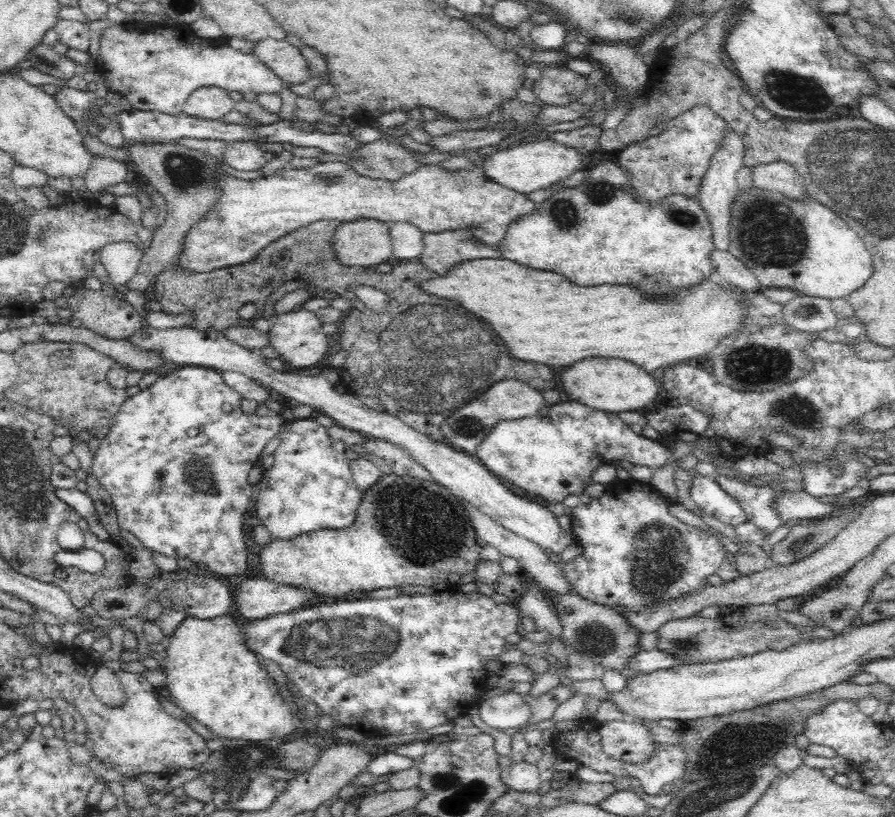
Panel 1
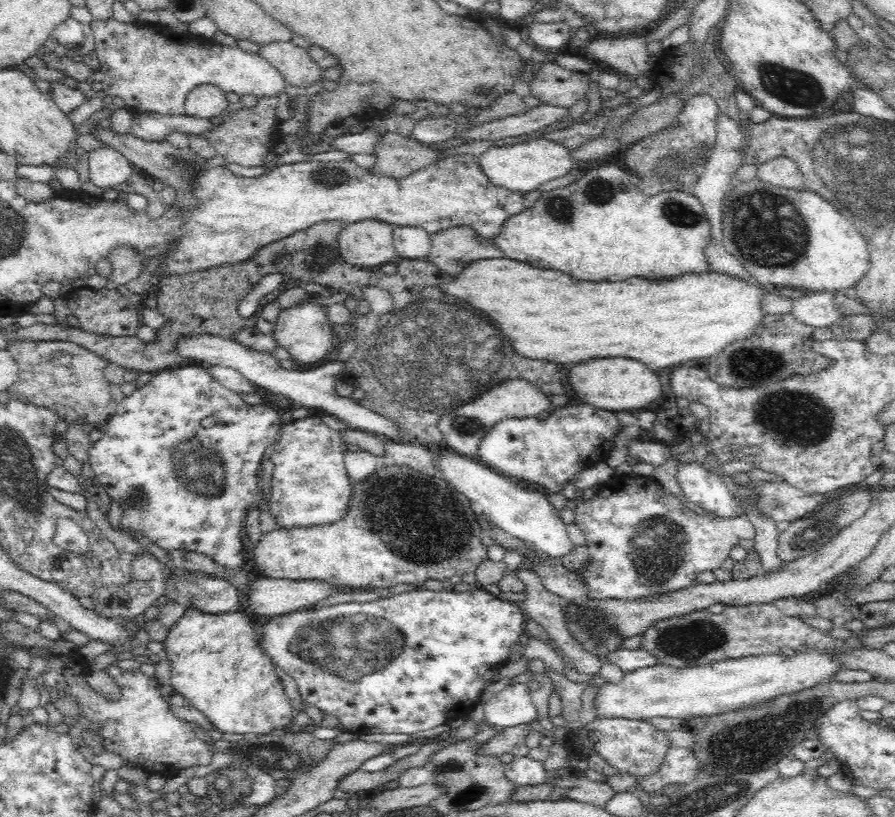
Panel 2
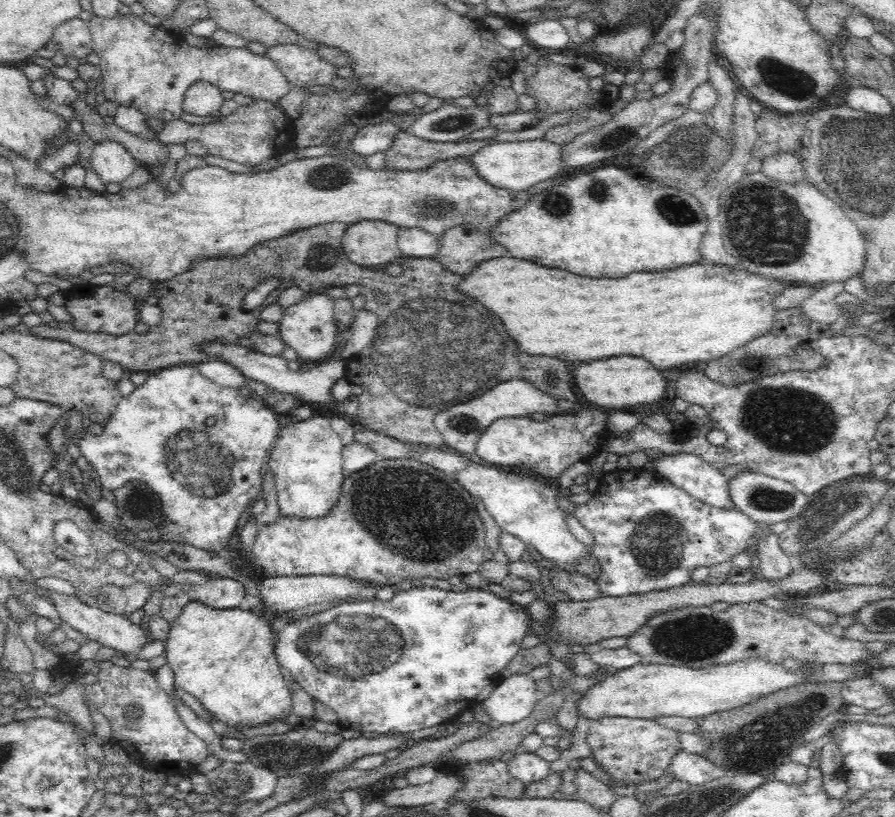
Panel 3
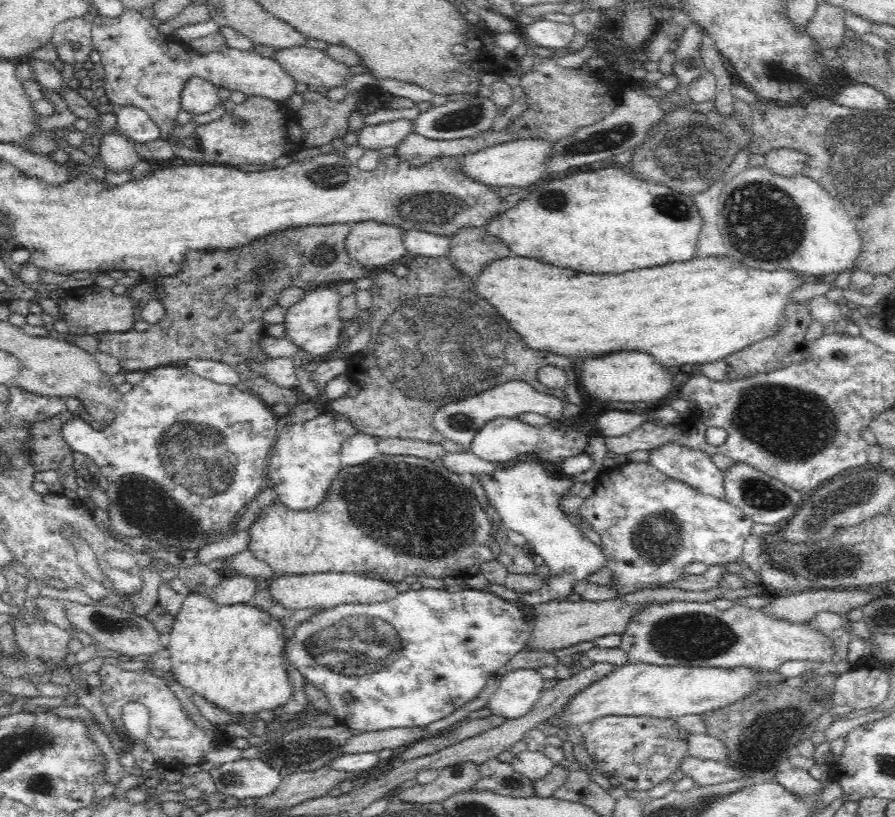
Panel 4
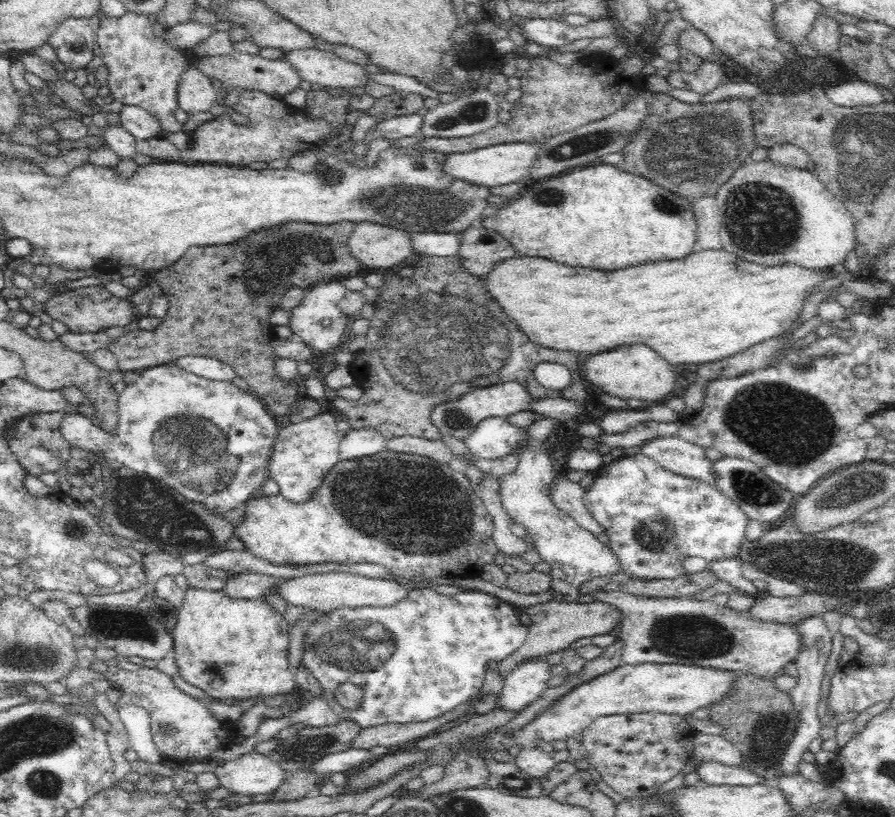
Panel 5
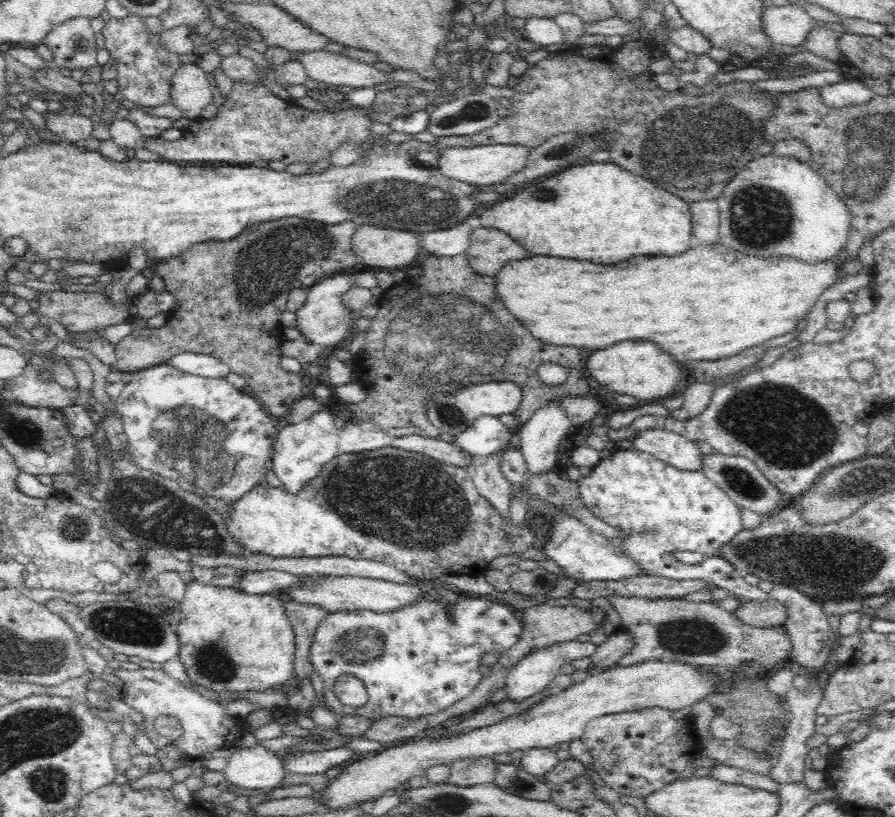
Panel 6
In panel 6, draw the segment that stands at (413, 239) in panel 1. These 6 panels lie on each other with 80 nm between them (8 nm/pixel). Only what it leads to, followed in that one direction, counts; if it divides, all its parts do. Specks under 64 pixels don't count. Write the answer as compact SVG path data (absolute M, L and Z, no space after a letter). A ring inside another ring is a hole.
M464 221L450 228L434 230L419 235L419 246L436 256L456 256L466 253L474 229Z

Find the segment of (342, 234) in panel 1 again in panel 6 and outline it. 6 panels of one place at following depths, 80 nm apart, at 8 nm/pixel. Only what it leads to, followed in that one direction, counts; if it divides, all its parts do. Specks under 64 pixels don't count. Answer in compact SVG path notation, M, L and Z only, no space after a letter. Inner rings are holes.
M357 226L351 238L352 250L361 259L361 266L394 270L412 267L418 251L419 233L412 230Z

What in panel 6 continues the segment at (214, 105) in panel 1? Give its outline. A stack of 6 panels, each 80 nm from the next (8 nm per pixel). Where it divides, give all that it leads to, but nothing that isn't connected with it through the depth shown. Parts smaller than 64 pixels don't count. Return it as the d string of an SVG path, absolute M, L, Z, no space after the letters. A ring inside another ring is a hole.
M196 63L180 65L170 78L170 91L172 104L187 121L199 117L202 108L213 102L206 72Z

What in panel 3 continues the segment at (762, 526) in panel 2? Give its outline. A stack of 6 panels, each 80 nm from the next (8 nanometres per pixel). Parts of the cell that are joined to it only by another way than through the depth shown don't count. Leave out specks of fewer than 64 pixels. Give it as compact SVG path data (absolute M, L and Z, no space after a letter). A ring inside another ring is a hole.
M762 531L755 544L757 576L770 581L781 581L796 570L793 557L787 555L780 546L779 536Z

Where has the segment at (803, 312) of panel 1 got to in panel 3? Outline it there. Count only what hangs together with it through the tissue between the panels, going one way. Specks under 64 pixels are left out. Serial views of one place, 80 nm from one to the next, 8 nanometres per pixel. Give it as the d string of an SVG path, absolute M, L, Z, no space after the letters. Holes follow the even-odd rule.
M845 280L844 282L826 283L823 288L814 292L810 298L801 302L800 306L804 309L804 315L810 321L833 325L842 312L835 297L845 290L845 285Z

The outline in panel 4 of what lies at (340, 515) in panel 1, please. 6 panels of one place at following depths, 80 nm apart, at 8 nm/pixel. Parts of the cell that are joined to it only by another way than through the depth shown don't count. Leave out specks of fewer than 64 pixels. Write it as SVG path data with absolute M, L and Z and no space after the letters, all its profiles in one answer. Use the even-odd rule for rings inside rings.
M319 414L306 422L288 424L279 432L278 439L269 454L266 478L271 480L277 500L290 510L310 510L324 500L334 474L340 468L343 438L336 433L335 418Z

